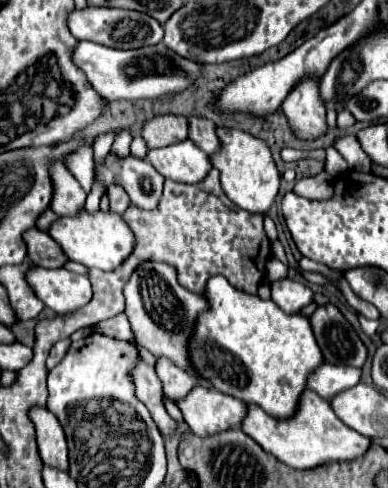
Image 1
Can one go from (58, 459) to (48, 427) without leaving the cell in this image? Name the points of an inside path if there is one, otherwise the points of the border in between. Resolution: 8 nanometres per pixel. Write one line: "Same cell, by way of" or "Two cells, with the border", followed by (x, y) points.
Same cell, by way of (51, 443)

